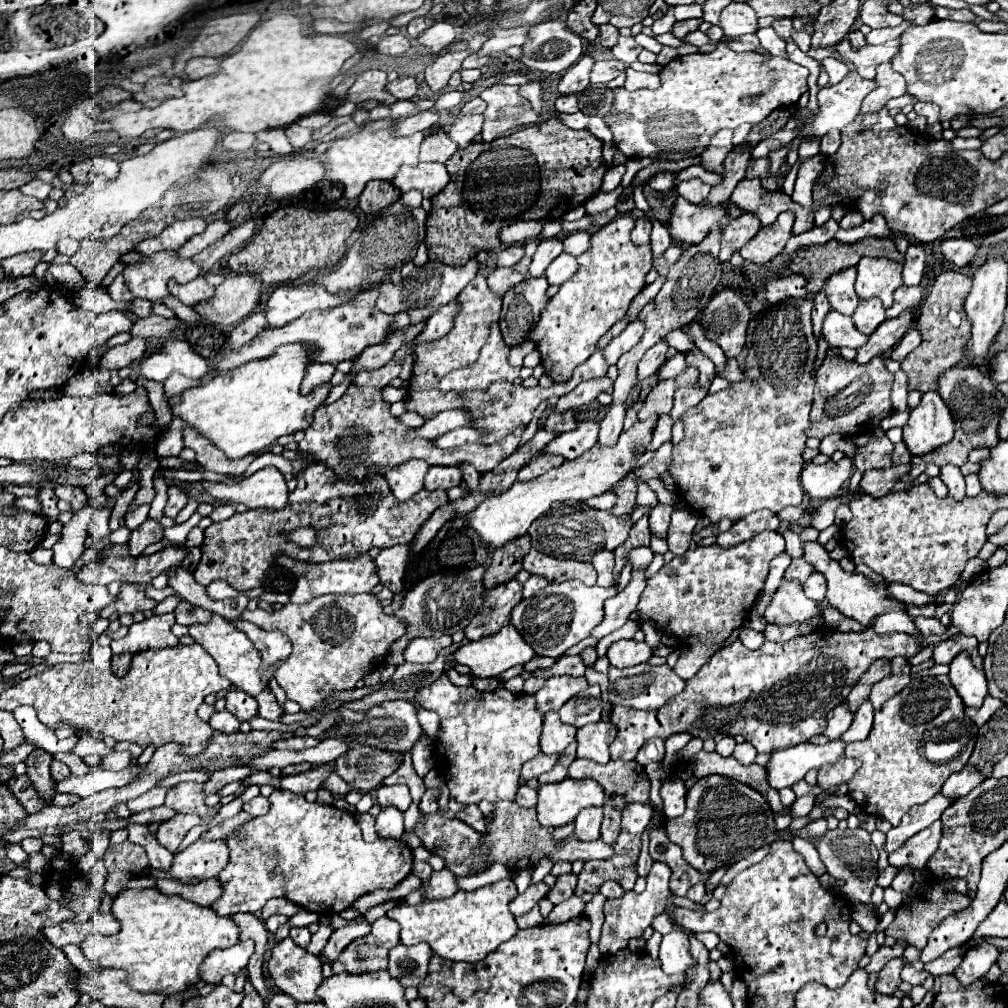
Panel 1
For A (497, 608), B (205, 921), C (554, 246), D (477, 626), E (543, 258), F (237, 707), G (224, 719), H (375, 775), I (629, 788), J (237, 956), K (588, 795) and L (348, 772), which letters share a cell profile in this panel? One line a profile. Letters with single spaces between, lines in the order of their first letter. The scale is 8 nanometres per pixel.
A D
B
C E
F
G
H L
I
J
K

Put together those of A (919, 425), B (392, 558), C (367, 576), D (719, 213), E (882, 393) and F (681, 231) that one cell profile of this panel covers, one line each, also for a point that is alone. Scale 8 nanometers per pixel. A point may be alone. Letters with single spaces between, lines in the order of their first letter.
A
B
C
D F
E

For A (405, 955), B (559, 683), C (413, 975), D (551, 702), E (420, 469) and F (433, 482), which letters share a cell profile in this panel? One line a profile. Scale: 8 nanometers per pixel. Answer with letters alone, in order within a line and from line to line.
A C
B D
E
F

